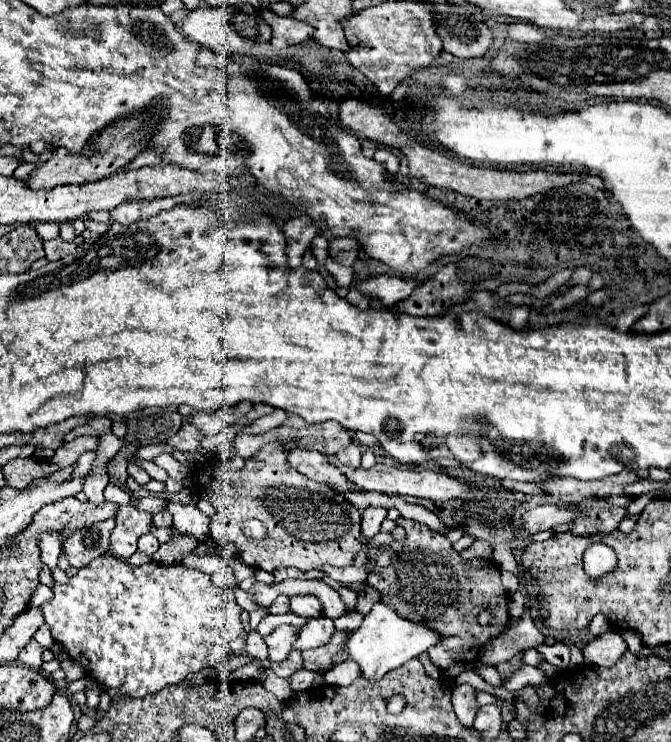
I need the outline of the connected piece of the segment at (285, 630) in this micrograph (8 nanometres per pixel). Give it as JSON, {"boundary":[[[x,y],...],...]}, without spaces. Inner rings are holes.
{"boundary":[[[278,626],[264,642],[268,644],[270,650],[270,660],[272,662],[280,662],[284,658],[288,658],[290,650],[294,650],[294,642],[300,636],[298,634],[300,628],[296,626]]]}

